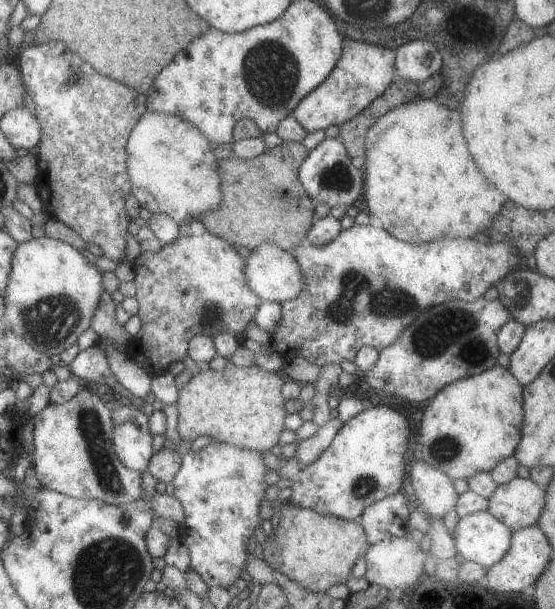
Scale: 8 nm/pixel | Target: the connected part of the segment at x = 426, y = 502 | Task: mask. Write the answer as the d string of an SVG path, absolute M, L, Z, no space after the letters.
M418 457L411 463L413 468L407 482L415 490L415 499L431 517L442 519L458 503L460 494L453 485L453 479Z

